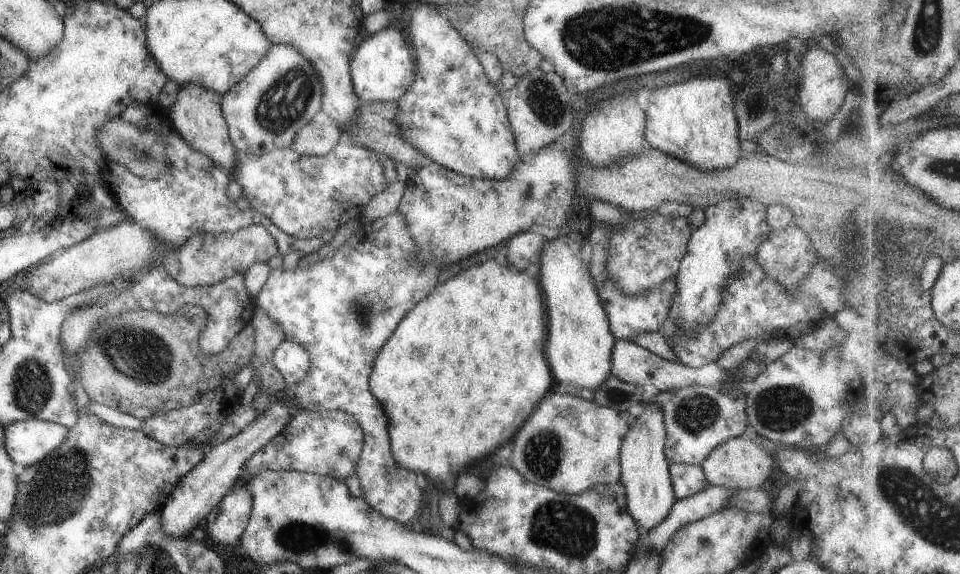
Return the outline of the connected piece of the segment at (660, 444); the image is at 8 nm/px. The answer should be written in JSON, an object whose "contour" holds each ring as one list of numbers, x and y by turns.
{"contour":[[644,403,641,414,630,422,624,434,620,449,620,477,618,486,624,493,626,509,638,524,641,532,655,528,669,512,674,503,670,478,669,462,664,455,664,424,660,407,655,403]]}

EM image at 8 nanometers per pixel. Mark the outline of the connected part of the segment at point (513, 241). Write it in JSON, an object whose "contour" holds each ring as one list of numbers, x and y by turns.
{"contour":[[529,229,518,232,505,242,507,244,505,260,509,260,511,267,515,266,518,271,524,271,527,266,539,260,540,250,545,240,542,235,533,233]]}

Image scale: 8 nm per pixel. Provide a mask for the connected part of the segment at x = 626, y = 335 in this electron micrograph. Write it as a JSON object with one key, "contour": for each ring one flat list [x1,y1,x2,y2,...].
{"contour":[[607,225,595,226,595,228,589,232,588,243,592,253,590,261,588,262,588,269,591,276,593,276,594,287,596,288,599,302,602,304,610,333,615,339,628,340,631,336,637,335,640,332,660,330,662,322,667,316,667,311,670,307,672,298,676,293,676,278,674,276,666,278,658,285,652,286,652,289,647,289,634,297,620,293,614,287,614,282,607,277,608,274,605,270,606,248,609,233,610,230]]}

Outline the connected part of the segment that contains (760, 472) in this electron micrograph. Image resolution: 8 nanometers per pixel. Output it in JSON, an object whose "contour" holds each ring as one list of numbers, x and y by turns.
{"contour":[[733,437,718,444,699,466,707,484,732,490,764,488,776,470,775,460,766,448,740,437]]}

